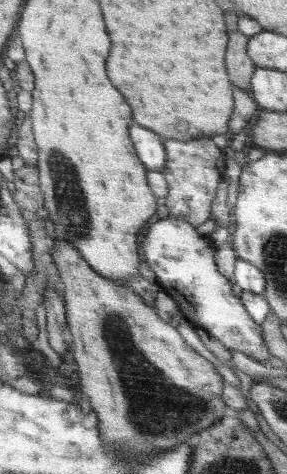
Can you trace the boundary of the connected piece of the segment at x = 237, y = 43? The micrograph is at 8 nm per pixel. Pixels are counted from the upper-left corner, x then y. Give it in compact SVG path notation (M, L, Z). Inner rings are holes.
M229 32L229 78L233 84L244 91L249 91L252 77L259 68L252 58L248 57L247 48L251 38L239 32Z

